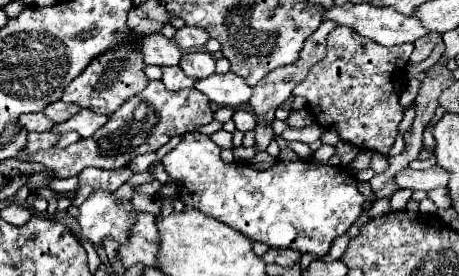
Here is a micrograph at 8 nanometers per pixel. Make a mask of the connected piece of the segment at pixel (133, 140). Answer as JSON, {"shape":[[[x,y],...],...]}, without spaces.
{"shape":[[[150,80],[142,92],[126,100],[114,114],[110,114],[108,122],[90,138],[82,138],[68,148],[48,148],[44,152],[36,152],[34,156],[28,156],[24,150],[18,152],[18,160],[26,162],[40,162],[56,172],[58,178],[70,178],[78,176],[86,166],[104,168],[104,170],[116,170],[122,166],[128,166],[130,160],[138,154],[156,152],[172,136],[182,136],[186,132],[194,132],[204,124],[212,122],[212,110],[210,100],[202,96],[196,88],[184,88],[178,92],[170,92],[164,88],[162,80]]]}

